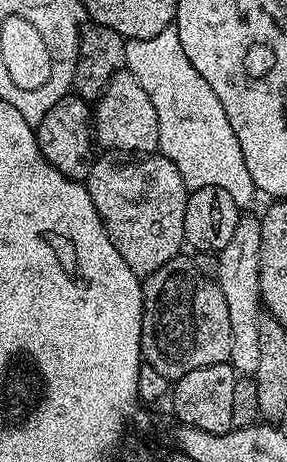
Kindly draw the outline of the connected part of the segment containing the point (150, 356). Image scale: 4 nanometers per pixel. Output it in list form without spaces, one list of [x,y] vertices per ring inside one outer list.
[[[178,258],[159,266],[144,277],[143,322],[141,323],[141,354],[144,363],[155,366],[170,382],[176,382],[183,374],[199,370],[199,366],[227,364],[231,358],[231,322],[227,319],[227,302],[223,302],[221,287],[216,280],[208,280],[195,270],[192,259]]]

